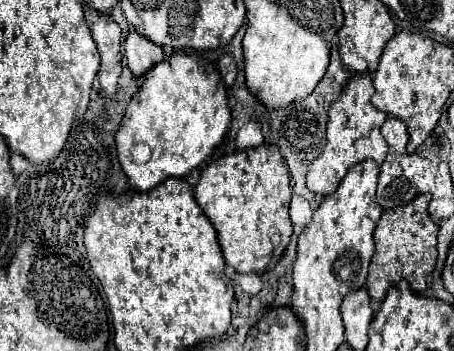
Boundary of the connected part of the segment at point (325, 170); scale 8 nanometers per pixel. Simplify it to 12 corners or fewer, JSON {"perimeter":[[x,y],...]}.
{"perimeter":[[356,73],[330,105],[326,147],[310,163],[308,189],[332,193],[352,165],[384,161],[370,103],[372,77]]}

